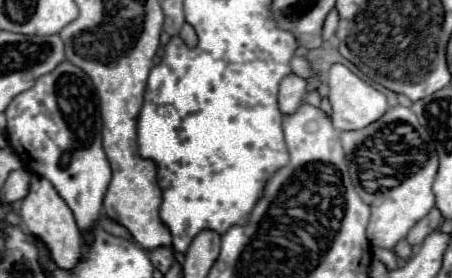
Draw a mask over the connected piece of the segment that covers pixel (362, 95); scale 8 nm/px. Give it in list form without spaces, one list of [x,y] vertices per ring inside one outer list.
[[[332,65],[330,73],[328,73],[328,99],[332,105],[332,123],[338,131],[358,131],[364,129],[366,125],[378,121],[386,111],[388,111],[388,101],[386,95],[380,93],[378,89],[374,89],[372,85],[368,85],[366,81],[362,81],[360,77],[356,77],[348,67],[344,65]]]

